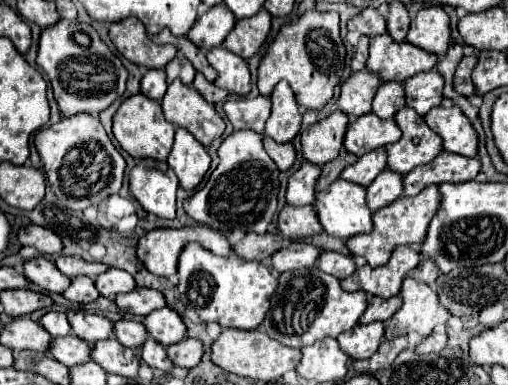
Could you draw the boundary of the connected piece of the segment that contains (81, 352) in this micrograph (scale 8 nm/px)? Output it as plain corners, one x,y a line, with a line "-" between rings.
66,335
66,337
56,337
52,341
50,355
56,361
62,361
62,365
72,367
90,361
90,347
84,341
78,341
78,337

